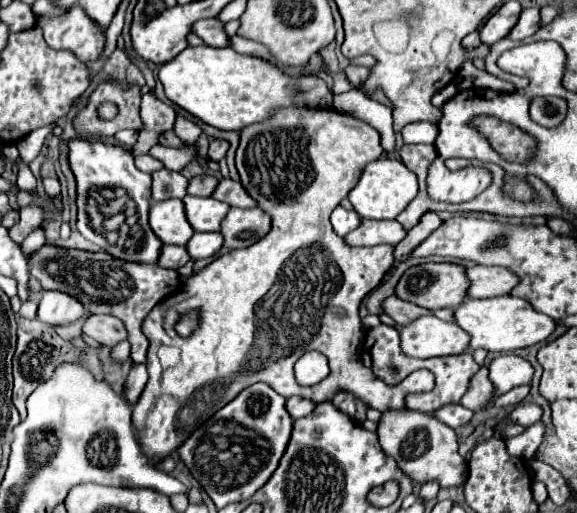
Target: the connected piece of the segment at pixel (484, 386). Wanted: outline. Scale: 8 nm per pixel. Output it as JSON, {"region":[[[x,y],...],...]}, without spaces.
{"region":[[[482,367],[482,369],[474,375],[474,379],[470,381],[468,395],[464,395],[464,397],[460,399],[460,403],[476,413],[476,409],[480,409],[480,405],[484,405],[484,403],[490,399],[492,391],[494,391],[494,389],[492,389],[492,383],[490,383],[490,379],[488,379],[488,369]]]}

